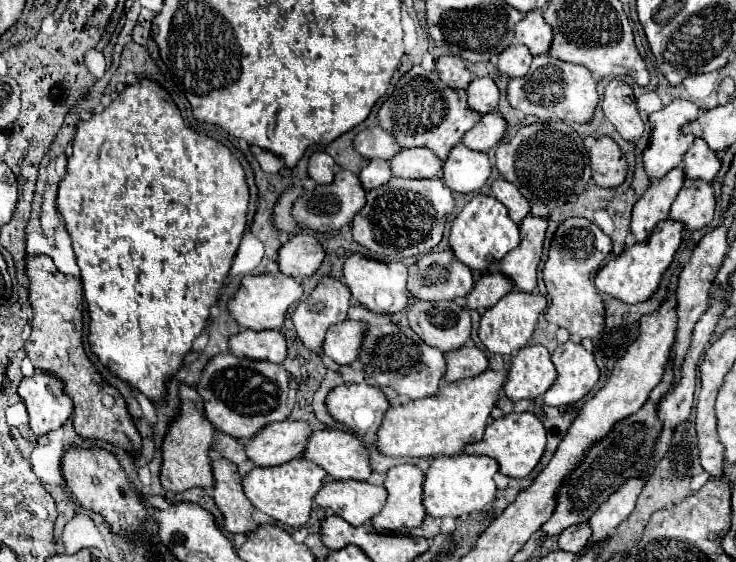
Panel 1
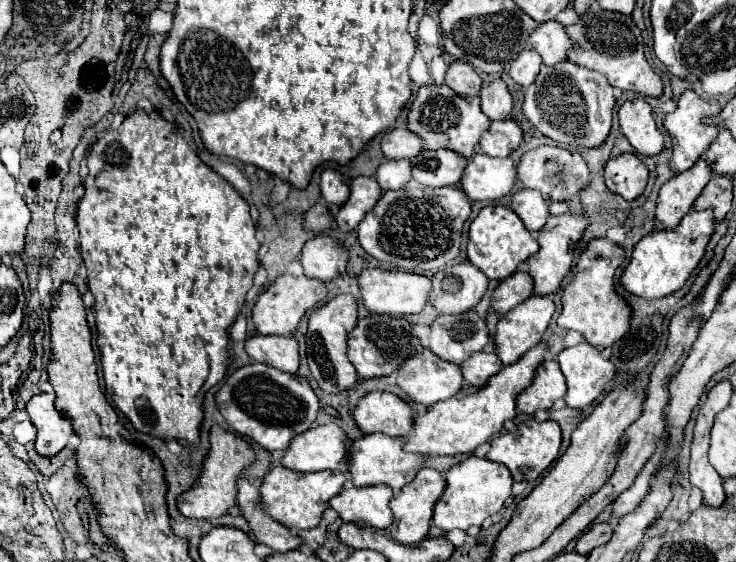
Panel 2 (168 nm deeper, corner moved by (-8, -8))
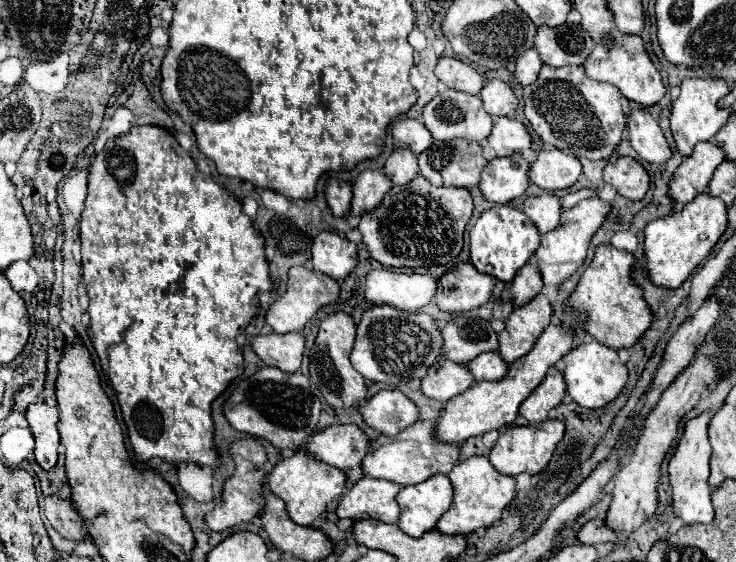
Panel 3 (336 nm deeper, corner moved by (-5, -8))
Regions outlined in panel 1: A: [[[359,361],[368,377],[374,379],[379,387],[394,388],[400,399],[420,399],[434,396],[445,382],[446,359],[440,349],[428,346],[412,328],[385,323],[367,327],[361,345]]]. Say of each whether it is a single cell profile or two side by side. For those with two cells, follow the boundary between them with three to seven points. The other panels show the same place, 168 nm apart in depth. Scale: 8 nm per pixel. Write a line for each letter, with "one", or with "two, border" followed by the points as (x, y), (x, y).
A: one

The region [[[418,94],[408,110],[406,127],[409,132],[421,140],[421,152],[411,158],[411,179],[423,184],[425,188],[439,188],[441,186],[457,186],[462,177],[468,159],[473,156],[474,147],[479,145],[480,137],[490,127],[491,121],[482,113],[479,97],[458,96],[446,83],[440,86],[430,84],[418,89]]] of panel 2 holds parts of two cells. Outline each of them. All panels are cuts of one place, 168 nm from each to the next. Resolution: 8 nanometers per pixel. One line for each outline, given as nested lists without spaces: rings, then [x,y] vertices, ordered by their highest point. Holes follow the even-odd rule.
[[[436,83],[422,86],[417,92],[418,94],[416,94],[416,98],[414,98],[408,110],[406,127],[409,132],[420,138],[421,151],[433,151],[444,148],[451,152],[456,152],[456,154],[461,154],[464,158],[471,158],[474,153],[474,147],[479,145],[480,137],[482,137],[485,130],[488,130],[491,124],[490,119],[482,113],[479,97],[458,96],[446,83],[442,83],[440,86]]]
[[[447,149],[423,150],[409,160],[411,179],[425,188],[457,186],[468,159]]]

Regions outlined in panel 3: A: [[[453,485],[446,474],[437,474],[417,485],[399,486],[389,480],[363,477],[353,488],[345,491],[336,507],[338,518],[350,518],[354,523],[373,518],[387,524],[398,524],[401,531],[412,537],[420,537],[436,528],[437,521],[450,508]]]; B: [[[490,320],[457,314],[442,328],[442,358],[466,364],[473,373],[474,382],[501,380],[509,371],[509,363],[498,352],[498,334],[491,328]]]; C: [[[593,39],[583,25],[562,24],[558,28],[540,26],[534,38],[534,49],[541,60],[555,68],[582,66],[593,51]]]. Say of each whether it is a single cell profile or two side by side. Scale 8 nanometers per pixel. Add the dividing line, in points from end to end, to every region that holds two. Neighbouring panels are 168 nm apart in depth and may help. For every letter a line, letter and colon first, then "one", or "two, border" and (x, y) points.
A: two, border (402, 487), (395, 497), (399, 508), (398, 523)
B: two, border (497, 351), (484, 351), (473, 357), (466, 364)
C: one

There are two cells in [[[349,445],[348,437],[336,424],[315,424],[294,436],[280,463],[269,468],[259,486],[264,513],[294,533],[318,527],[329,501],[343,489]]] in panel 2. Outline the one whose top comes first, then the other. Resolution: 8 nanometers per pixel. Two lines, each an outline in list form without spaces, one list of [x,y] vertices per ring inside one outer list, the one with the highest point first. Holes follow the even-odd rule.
[[[336,424],[313,425],[290,440],[279,465],[295,472],[347,471],[348,437]]]
[[[279,464],[272,465],[259,486],[261,509],[291,532],[318,527],[333,496],[342,491],[346,478],[340,471],[295,472]]]

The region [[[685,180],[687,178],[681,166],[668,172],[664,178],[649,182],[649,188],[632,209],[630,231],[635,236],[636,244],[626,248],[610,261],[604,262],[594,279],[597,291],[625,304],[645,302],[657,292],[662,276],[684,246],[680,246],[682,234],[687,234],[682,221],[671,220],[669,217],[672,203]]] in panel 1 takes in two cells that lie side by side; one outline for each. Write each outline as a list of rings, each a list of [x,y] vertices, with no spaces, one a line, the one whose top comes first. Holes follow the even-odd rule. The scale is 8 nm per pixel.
[[[681,166],[668,172],[664,178],[649,182],[649,188],[632,209],[630,231],[636,242],[647,240],[656,224],[669,218],[672,203],[685,180]]]
[[[669,217],[656,224],[647,240],[636,242],[634,246],[626,248],[620,255],[604,262],[594,279],[597,291],[625,304],[638,304],[649,300],[657,292],[662,276],[684,246],[680,246],[682,234],[685,236],[687,234],[682,221],[671,220]]]

